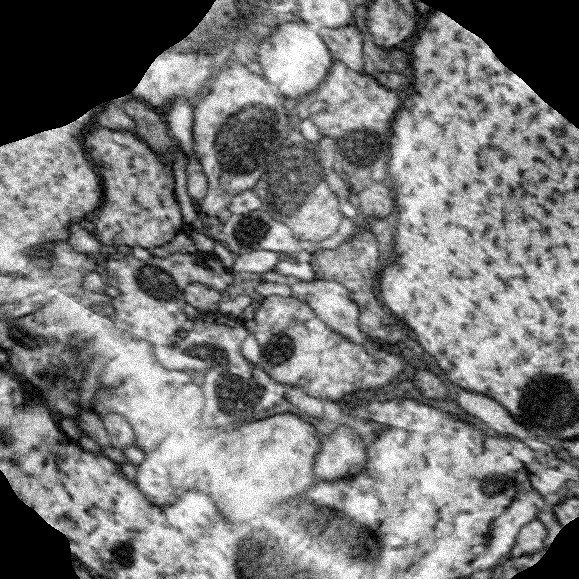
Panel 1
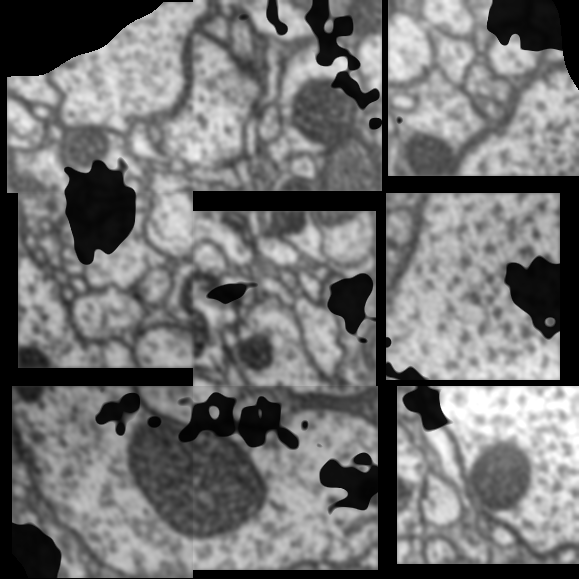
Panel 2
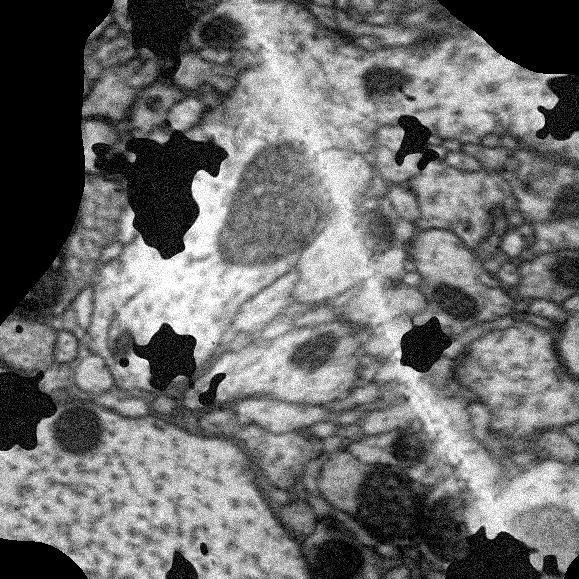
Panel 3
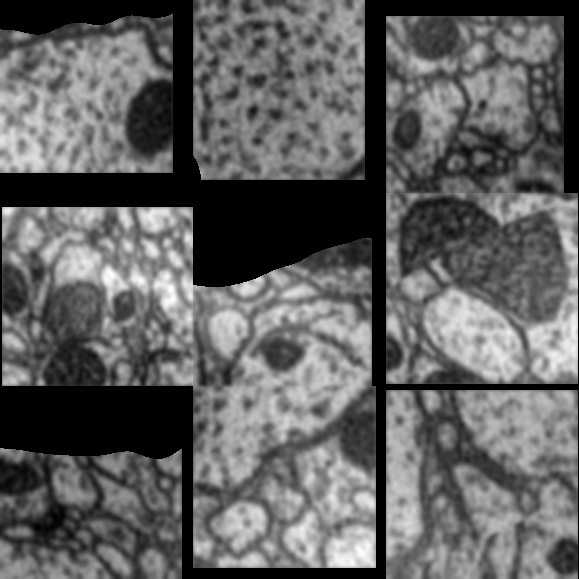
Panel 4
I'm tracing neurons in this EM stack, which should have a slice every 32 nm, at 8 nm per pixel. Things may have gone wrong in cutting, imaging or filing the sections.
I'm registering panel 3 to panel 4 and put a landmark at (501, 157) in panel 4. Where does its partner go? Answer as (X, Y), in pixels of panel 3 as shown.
(518, 227)

